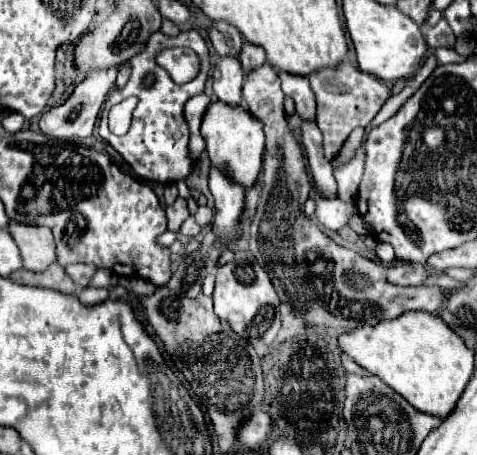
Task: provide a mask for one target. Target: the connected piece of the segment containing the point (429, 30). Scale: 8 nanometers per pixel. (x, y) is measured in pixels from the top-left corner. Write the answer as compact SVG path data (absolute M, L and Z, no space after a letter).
M441 19L433 27L425 27L425 39L427 39L427 45L433 49L437 49L437 47L449 47L451 49L455 45L455 35L453 35L453 31L445 19Z

